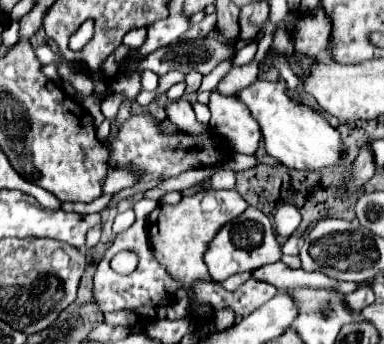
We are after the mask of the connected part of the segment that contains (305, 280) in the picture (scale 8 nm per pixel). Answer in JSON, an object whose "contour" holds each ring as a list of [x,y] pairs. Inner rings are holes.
{"contour":[[[275,262],[269,266],[263,266],[259,270],[253,272],[253,276],[257,276],[263,282],[275,284],[275,288],[279,290],[295,290],[295,288],[327,288],[327,290],[335,290],[339,294],[349,294],[355,288],[359,288],[359,284],[363,282],[339,282],[339,280],[331,280],[329,276],[323,276],[321,272],[307,272],[303,268],[289,268],[283,262]]]}

